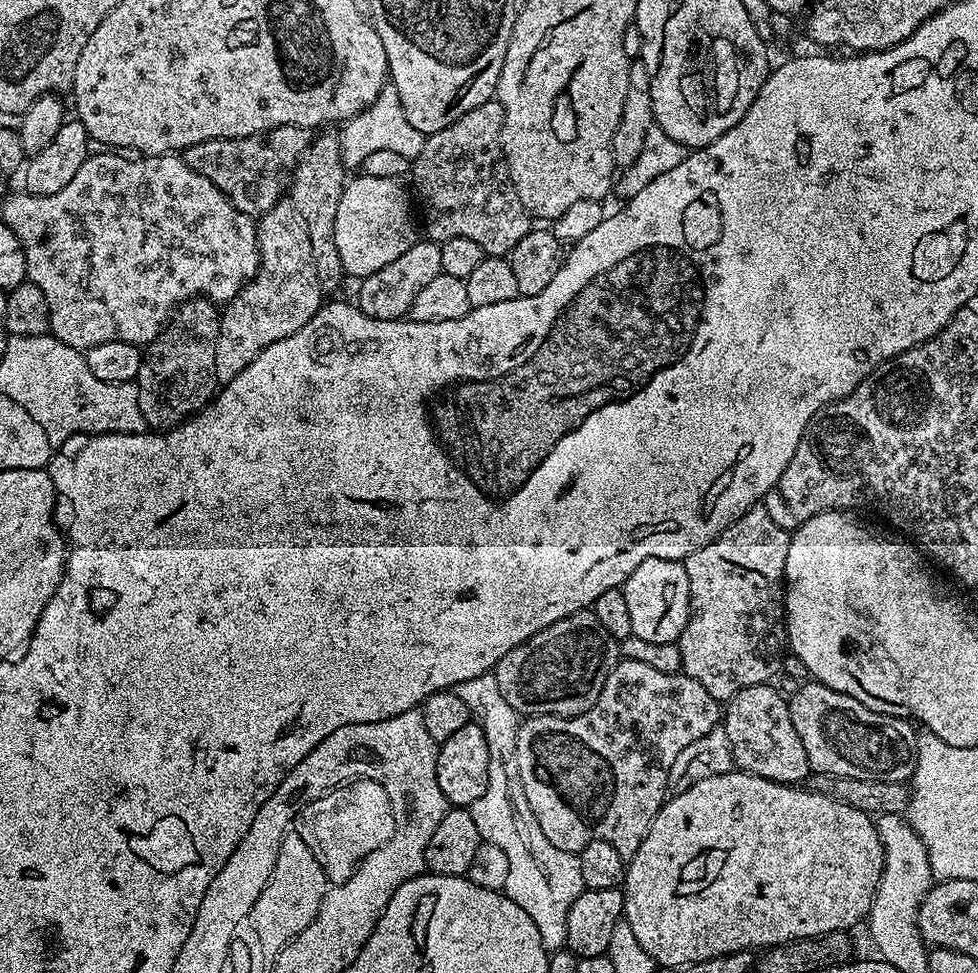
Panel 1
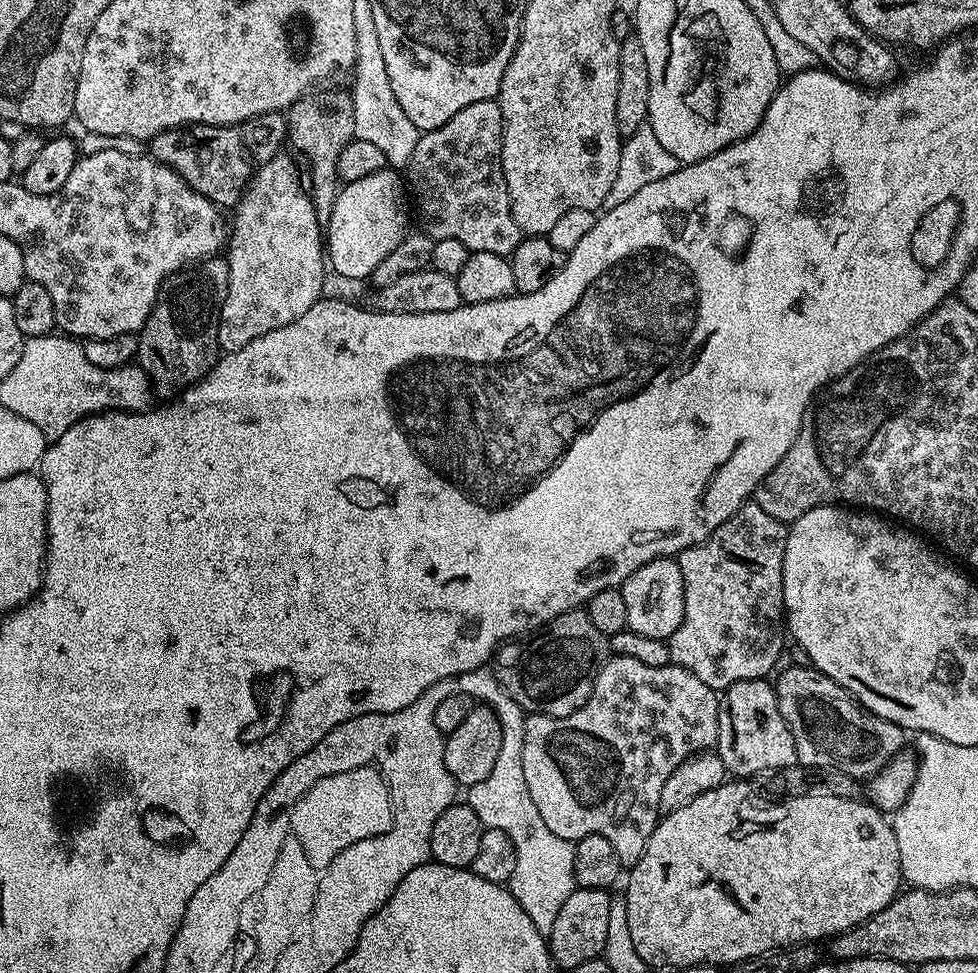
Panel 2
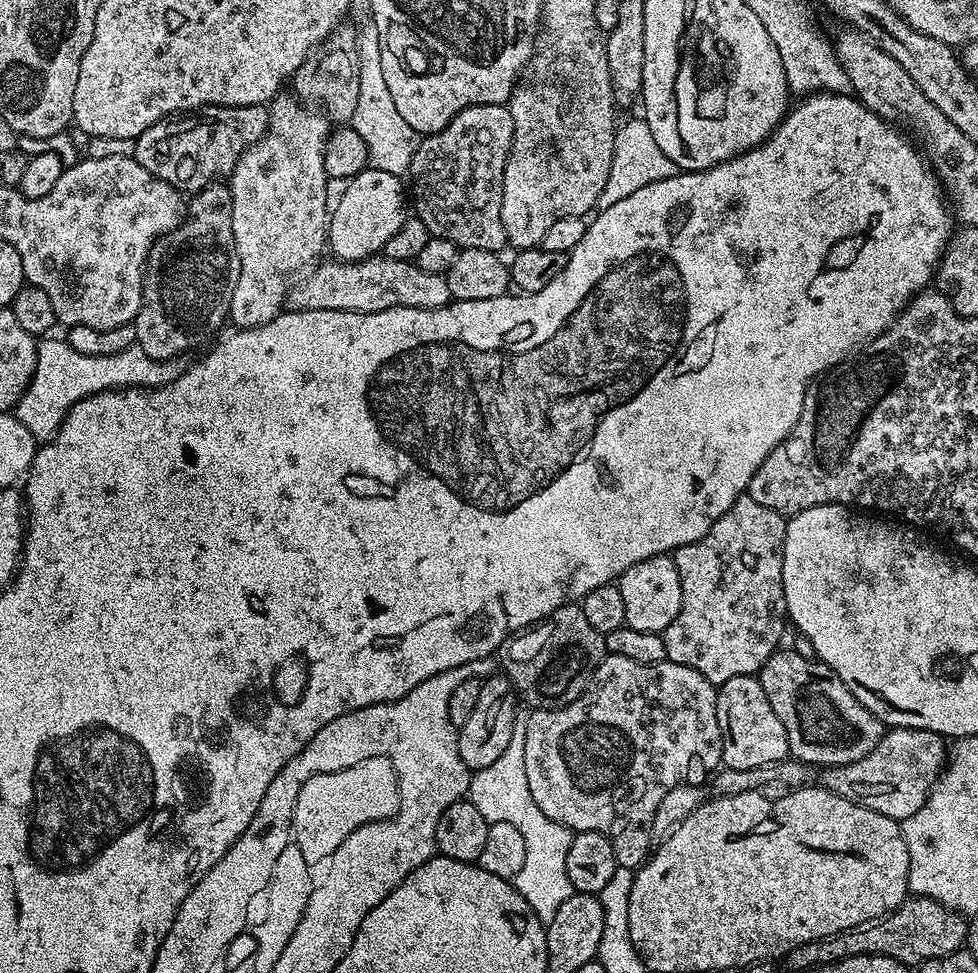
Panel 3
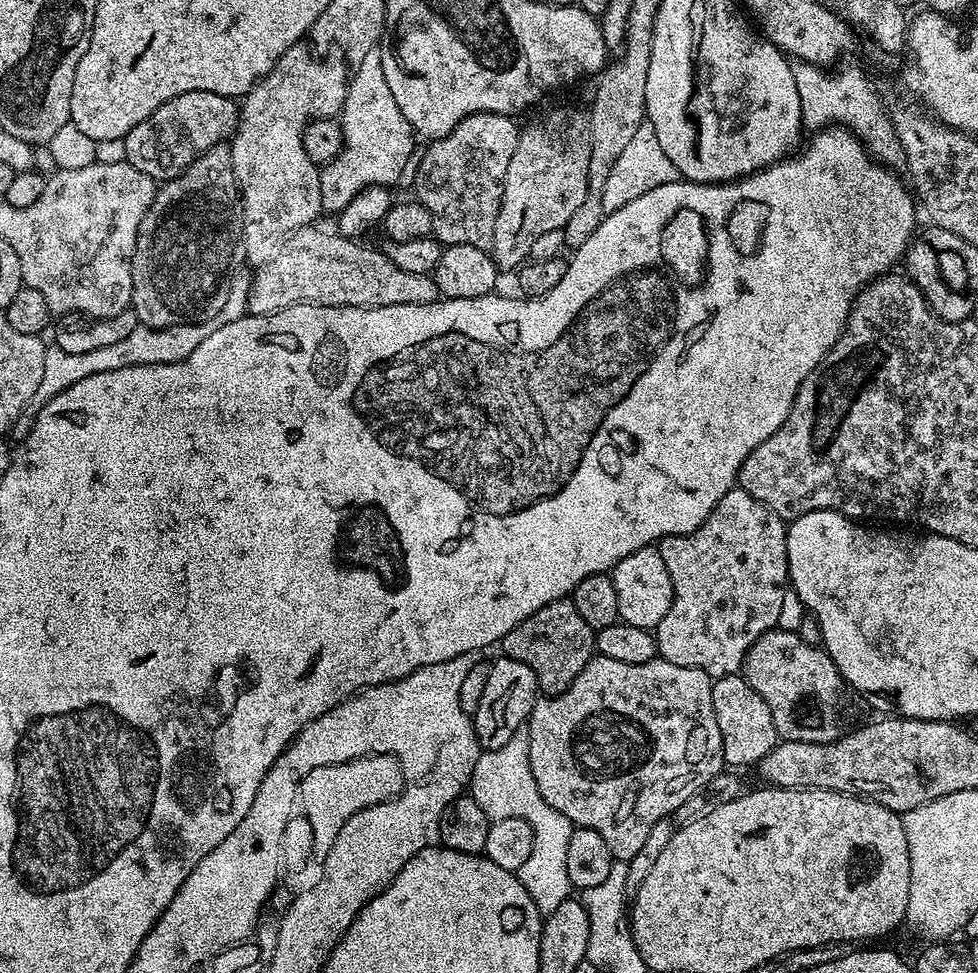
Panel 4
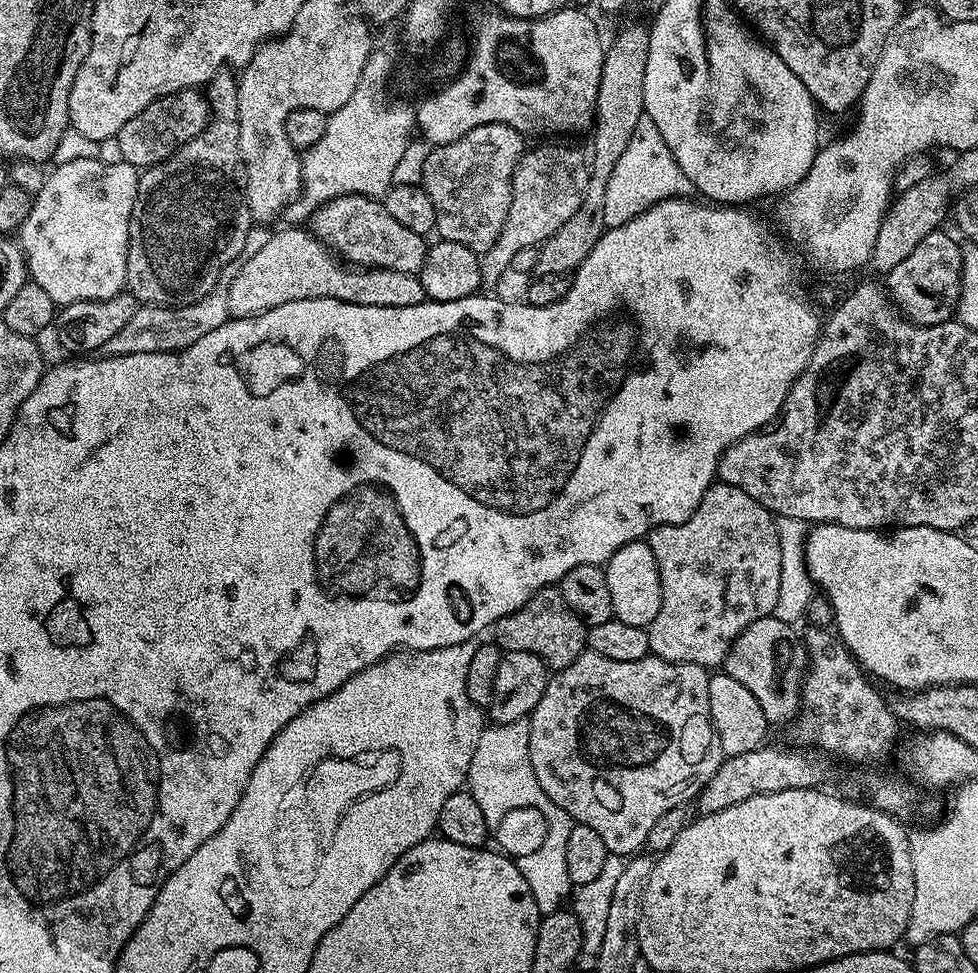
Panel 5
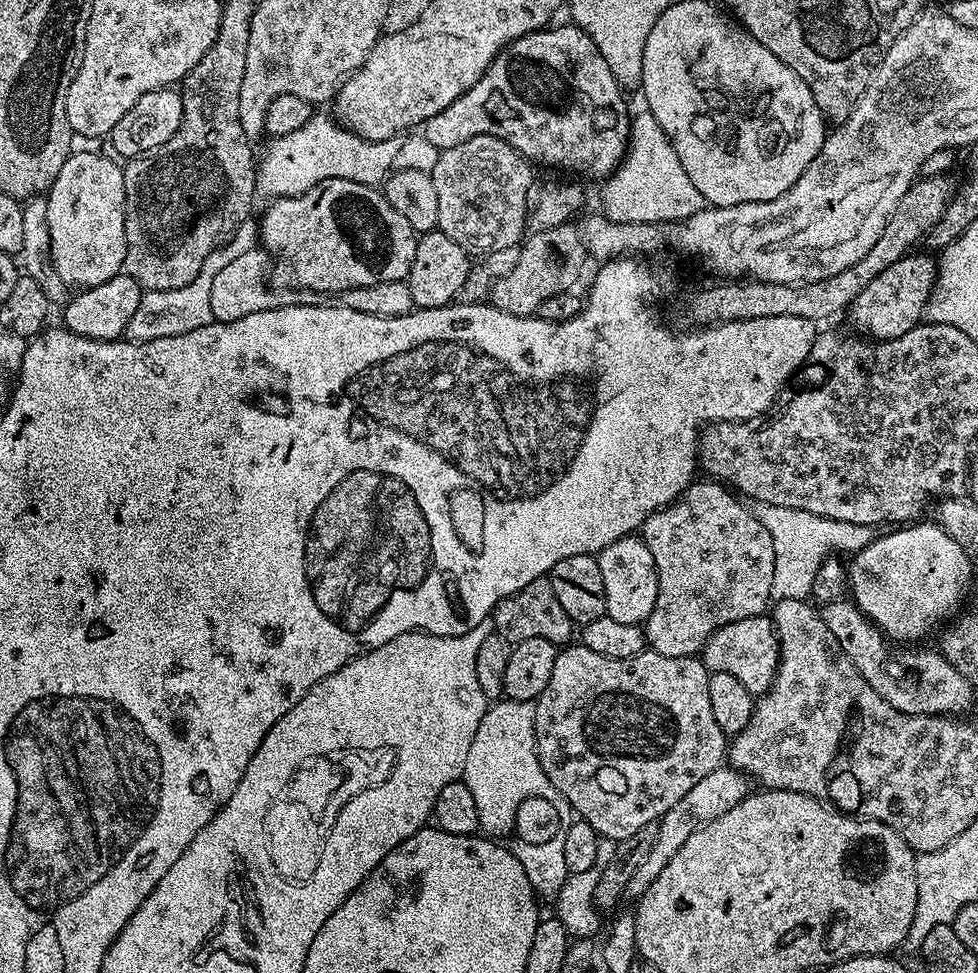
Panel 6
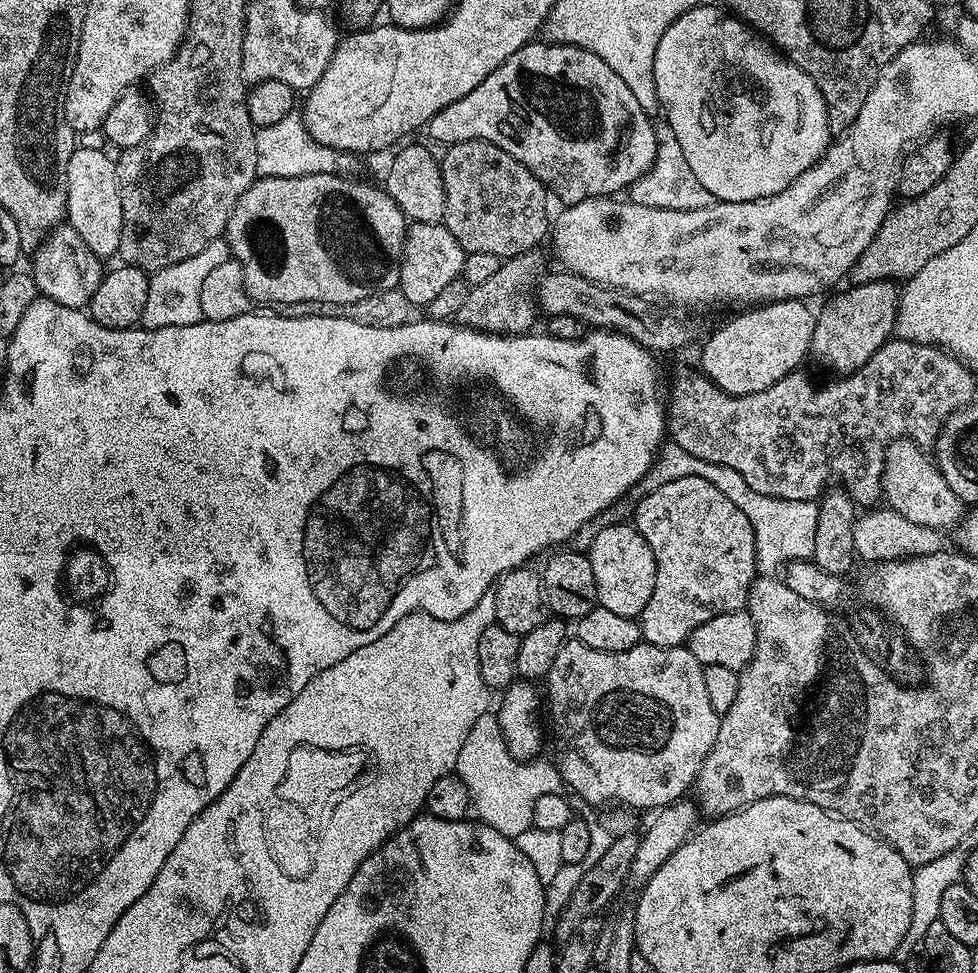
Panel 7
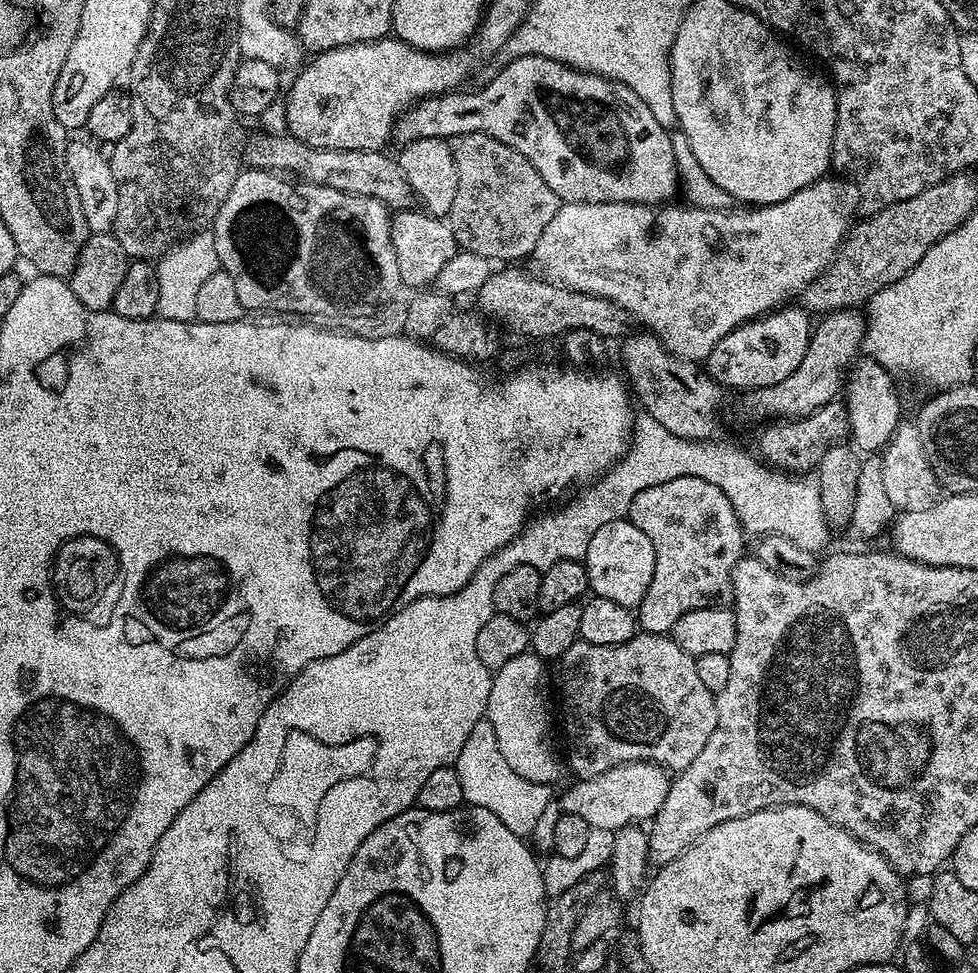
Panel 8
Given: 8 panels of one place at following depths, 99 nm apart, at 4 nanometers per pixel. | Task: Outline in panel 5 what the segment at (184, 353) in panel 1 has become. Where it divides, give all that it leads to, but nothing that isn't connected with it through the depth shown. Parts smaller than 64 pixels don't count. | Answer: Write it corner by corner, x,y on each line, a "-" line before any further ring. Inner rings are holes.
221,70
214,74
214,78
206,85
208,98
208,111
210,119
202,134
198,134
190,142
186,142
168,160
152,168
145,168
139,173
138,194
134,202
134,210
130,214
130,238
128,239
128,253
126,254
126,288
141,305
157,304
163,308
182,308
185,304
193,304
202,298
206,298
221,283
224,267
231,260
240,260
242,246
246,246
248,232
254,227
254,221
248,209
248,200
244,196
246,186
246,170
242,162
242,150
238,146
238,80
231,71

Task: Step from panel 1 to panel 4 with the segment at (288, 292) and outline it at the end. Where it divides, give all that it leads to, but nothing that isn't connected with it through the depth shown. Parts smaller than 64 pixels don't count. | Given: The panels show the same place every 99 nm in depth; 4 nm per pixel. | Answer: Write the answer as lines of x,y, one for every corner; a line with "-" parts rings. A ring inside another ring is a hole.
301,42
286,50
268,75
243,97
240,123
230,147
234,178
240,187
240,205
244,208
242,234
249,265
265,264
293,232
309,227
315,221
312,219
321,215
321,169
306,155
302,134
311,120
341,115
349,79
350,72
343,59
321,58
307,43

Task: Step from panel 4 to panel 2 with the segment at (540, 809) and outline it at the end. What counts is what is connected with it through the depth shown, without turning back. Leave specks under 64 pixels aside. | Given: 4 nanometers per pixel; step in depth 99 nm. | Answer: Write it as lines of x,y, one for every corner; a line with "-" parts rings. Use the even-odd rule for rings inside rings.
477,670
468,673
455,685
454,691
463,696
471,696
473,701
483,702
496,712
498,722
502,726
502,750
498,750
498,759
494,762
494,770
490,770
490,778
486,782
478,782
467,789
466,803
478,814
485,828
500,830
514,842
514,874
510,881
512,897
526,910
530,922
538,926
543,936
548,937
554,926
554,918
558,918
558,910
562,910
562,902
570,898
572,891
578,887
574,874
573,841
558,838
542,822
542,814
538,814
538,806
534,806
534,798
530,798
530,790
526,790
526,774
522,774
522,738
524,737
524,709
506,694
500,685
499,675
492,670

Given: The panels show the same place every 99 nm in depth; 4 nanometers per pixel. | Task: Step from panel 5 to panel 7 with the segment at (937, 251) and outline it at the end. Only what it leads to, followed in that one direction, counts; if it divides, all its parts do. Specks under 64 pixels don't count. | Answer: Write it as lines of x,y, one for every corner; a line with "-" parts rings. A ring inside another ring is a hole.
879,280
852,284
837,296
829,295
820,312
815,313
816,325
812,335
811,359
816,359
832,374
857,372
878,349
887,344
896,331
896,308
900,304
900,288
893,281

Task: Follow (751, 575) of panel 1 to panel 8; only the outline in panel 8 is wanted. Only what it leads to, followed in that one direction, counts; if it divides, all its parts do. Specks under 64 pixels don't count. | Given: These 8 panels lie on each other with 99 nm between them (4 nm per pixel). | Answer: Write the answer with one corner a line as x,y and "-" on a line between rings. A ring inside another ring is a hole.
694,477
650,486
630,502
627,519
654,546
654,578
650,578
646,598
638,609
638,624
643,631
671,633
682,614
718,608
731,601
732,571
745,555
746,533
718,486

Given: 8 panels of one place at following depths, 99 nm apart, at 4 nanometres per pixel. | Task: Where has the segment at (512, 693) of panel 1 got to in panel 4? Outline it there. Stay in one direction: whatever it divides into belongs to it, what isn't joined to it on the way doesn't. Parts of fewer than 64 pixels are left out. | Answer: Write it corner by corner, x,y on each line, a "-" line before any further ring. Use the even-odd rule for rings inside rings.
571,599
555,600
542,610
530,614
526,622
514,626
510,634
500,639
499,651
518,662
526,662
536,675
536,687
545,697
562,694
574,678
591,662
596,652
596,632
586,626
582,614

